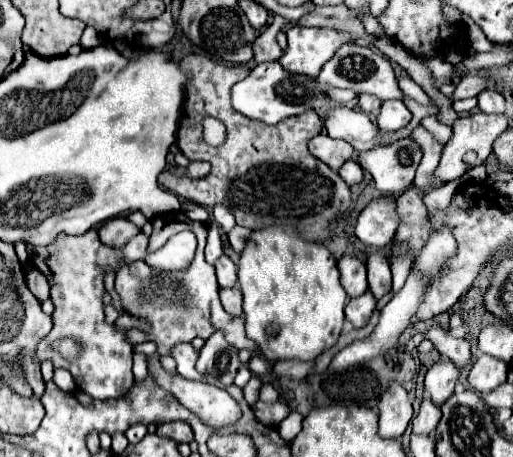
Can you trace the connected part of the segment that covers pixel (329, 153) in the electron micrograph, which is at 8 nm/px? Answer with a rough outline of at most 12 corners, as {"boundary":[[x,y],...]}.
{"boundary":[[325,132],[309,142],[309,152],[339,170],[353,148]]}

